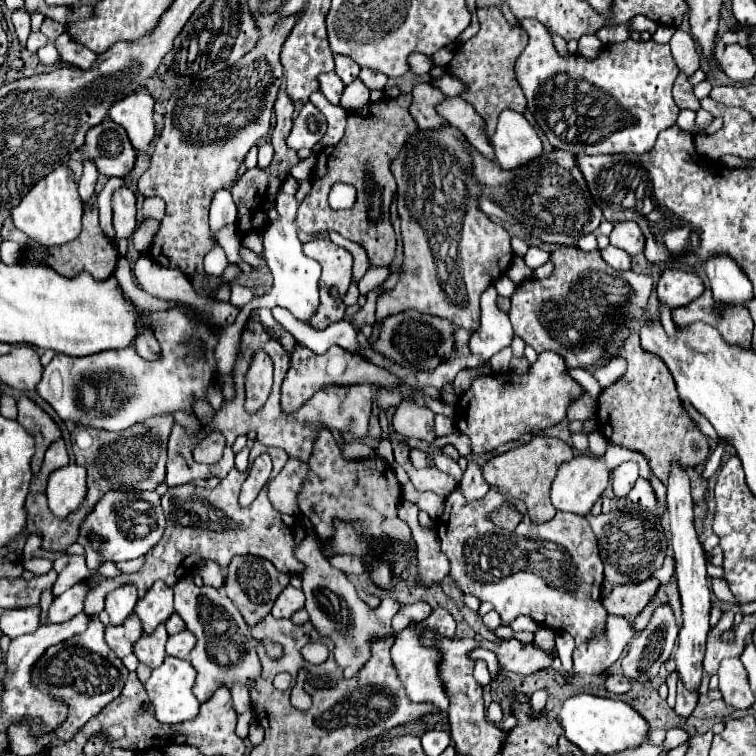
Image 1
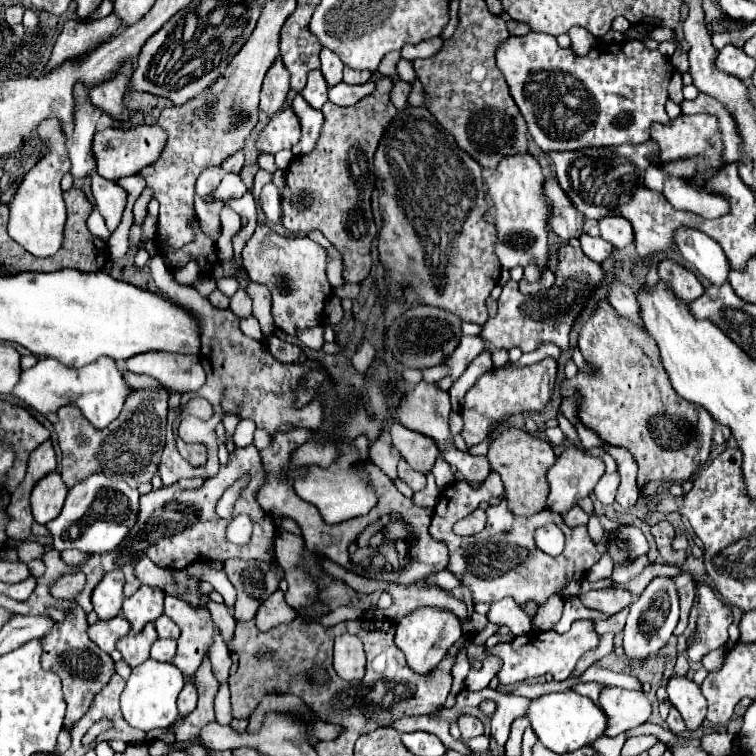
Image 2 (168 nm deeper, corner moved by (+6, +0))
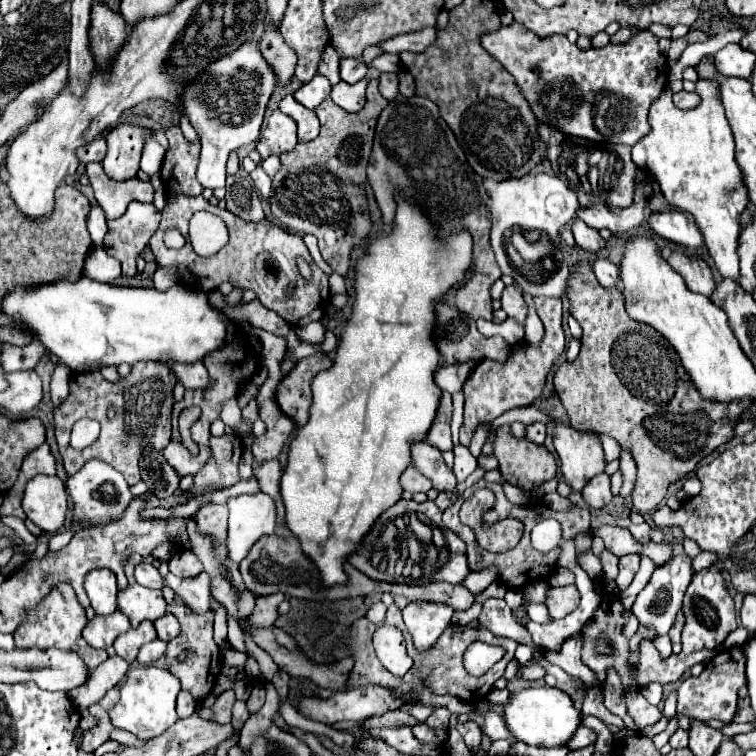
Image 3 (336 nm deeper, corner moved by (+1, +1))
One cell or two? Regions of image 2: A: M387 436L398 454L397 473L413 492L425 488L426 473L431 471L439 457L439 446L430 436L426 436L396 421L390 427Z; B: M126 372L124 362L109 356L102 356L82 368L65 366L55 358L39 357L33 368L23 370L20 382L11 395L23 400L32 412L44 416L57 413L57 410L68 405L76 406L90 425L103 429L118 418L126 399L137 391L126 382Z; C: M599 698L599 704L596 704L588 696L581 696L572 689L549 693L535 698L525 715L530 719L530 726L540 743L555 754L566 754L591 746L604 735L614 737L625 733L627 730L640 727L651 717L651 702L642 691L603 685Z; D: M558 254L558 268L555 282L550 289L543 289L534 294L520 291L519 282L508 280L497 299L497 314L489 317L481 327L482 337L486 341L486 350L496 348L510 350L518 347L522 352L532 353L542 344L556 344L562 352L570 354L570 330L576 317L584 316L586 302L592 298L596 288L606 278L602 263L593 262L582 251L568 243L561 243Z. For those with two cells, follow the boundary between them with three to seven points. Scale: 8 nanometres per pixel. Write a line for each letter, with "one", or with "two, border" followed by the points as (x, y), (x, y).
A: two, border (398, 456), (402, 456), (413, 469), (417, 469), (424, 475)
B: one
C: two, border (598, 705), (608, 718), (608, 727), (605, 730), (605, 734)
D: one

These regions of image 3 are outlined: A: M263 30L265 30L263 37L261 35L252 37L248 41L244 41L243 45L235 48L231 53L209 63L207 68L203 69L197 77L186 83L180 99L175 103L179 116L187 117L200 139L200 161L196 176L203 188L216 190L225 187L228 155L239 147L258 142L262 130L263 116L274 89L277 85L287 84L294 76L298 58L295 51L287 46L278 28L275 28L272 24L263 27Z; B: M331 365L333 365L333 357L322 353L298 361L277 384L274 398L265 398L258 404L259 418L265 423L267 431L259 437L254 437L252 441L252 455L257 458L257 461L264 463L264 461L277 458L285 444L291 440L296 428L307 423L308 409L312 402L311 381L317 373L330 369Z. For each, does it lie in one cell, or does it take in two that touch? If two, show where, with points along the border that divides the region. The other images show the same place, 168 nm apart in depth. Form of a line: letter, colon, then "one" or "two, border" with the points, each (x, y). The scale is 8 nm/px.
A: two, border (258, 37), (258, 49), (276, 75), (275, 80), (278, 84)
B: two, border (274, 398), (273, 400), (277, 407), (291, 418), (297, 426)

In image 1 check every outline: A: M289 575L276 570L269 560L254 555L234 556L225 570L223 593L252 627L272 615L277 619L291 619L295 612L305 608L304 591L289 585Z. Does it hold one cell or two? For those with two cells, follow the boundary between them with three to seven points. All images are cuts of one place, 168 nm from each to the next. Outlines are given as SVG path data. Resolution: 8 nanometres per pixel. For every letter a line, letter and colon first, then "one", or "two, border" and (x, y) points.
A: two, border (289, 585), (273, 601), (271, 614)

